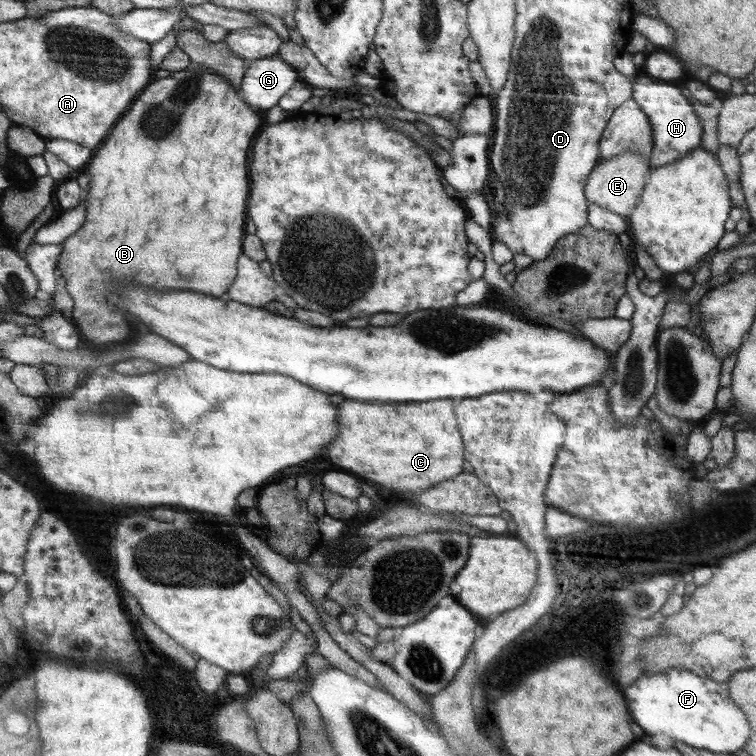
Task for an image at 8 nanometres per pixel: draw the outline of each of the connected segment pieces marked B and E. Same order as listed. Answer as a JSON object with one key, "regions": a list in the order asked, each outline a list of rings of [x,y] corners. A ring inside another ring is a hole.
{"regions":[[[[191,63],[186,70],[173,72],[168,78],[154,79],[142,93],[132,102],[131,108],[124,113],[123,117],[112,128],[108,141],[96,149],[92,158],[87,163],[89,177],[89,189],[84,195],[86,199],[86,222],[74,233],[61,243],[63,246],[62,257],[60,257],[60,270],[63,270],[64,278],[72,298],[75,298],[75,312],[72,313],[73,321],[79,326],[80,334],[90,348],[94,350],[108,350],[110,344],[122,344],[134,336],[134,330],[130,328],[128,320],[122,314],[116,314],[108,310],[108,292],[114,294],[114,282],[140,282],[142,286],[156,286],[156,290],[176,288],[176,290],[196,290],[202,294],[210,294],[220,298],[226,294],[226,290],[234,282],[238,275],[239,256],[242,255],[242,236],[244,236],[244,222],[246,222],[246,200],[248,200],[248,150],[252,146],[252,140],[262,126],[262,116],[252,110],[243,98],[240,91],[234,88],[230,82],[226,82],[222,75],[214,74],[208,67]]],[[[627,152],[616,158],[601,158],[598,167],[587,180],[587,201],[590,204],[594,202],[594,205],[626,218],[639,205],[643,188],[649,181],[652,168],[648,158],[635,152]]]]}

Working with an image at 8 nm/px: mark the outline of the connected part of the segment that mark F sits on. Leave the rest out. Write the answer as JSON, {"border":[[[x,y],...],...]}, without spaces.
{"border":[[[684,668],[642,674],[624,694],[628,694],[628,702],[632,702],[636,724],[650,736],[658,734],[664,740],[672,738],[716,754],[734,754],[745,748],[753,733],[744,712],[730,700],[726,684],[700,678]]]}

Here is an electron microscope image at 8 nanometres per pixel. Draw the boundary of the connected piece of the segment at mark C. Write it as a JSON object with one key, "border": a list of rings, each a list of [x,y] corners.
{"border":[[[454,399],[430,402],[340,403],[344,410],[344,434],[328,449],[330,460],[363,481],[370,480],[403,494],[428,490],[442,480],[462,474],[465,446],[458,432]]]}

